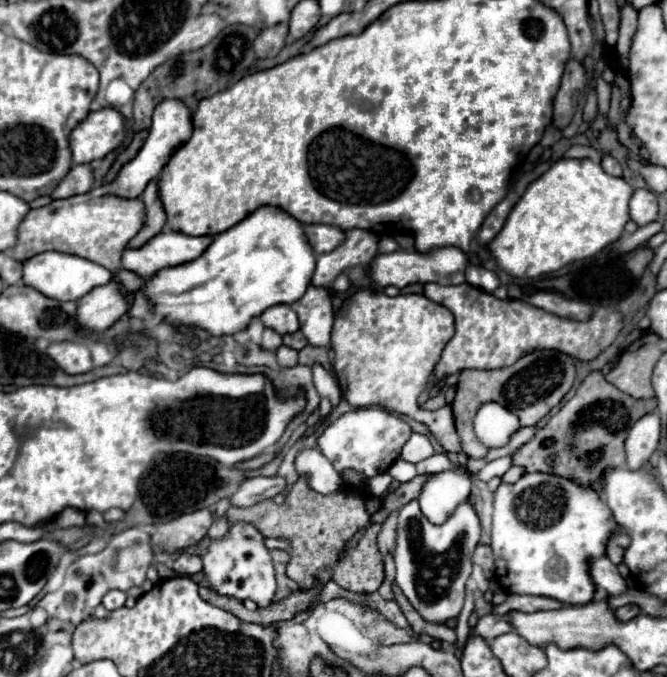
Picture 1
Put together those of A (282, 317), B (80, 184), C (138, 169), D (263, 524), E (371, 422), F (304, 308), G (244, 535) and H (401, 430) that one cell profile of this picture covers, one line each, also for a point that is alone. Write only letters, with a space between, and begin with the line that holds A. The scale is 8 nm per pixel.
A
B
C
D
E H
F
G

